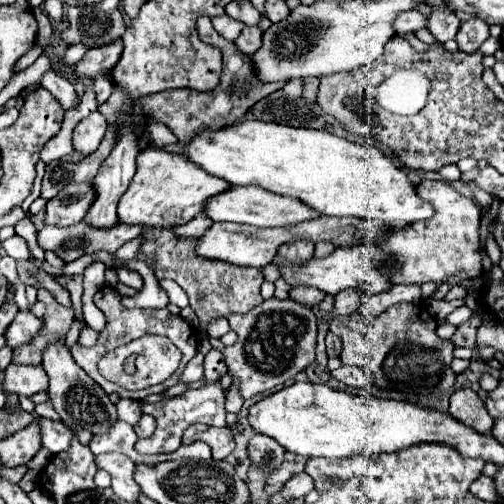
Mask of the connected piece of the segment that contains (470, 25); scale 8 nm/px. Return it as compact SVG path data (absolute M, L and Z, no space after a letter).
M470 19L466 23L462 23L458 35L456 35L456 43L458 49L462 53L474 53L480 49L480 45L488 39L488 25L482 19Z

